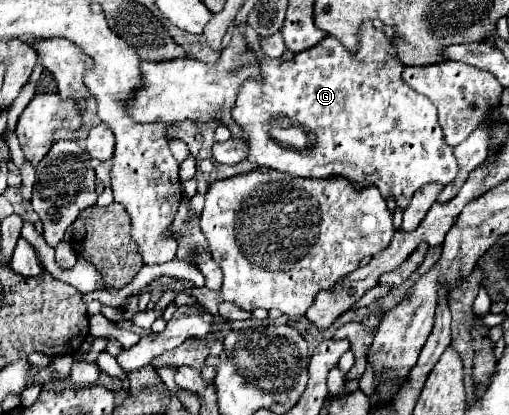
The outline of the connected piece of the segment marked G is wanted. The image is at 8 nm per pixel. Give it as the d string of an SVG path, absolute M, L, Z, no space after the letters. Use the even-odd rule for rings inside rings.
M362 22L360 24L360 30L358 30L358 52L352 54L344 44L340 44L340 40L336 40L334 36L326 36L322 38L316 46L312 48L306 48L298 54L294 54L292 60L284 62L282 58L258 58L258 64L260 64L260 74L258 78L250 78L246 80L242 86L240 86L240 92L238 92L238 98L236 98L236 104L232 108L232 120L234 124L238 124L238 128L242 128L242 140L248 144L248 160L256 166L266 166L266 168L274 168L278 172L286 172L290 176L314 176L314 178L328 178L328 176L344 176L348 178L350 182L354 182L356 186L362 186L362 184L374 184L378 186L380 194L384 198L396 198L398 206L406 208L412 194L424 186L424 184L430 184L430 182L440 182L440 184L448 184L454 180L456 172L458 172L458 164L456 164L456 158L452 154L450 148L446 148L444 144L444 138L442 138L442 128L438 126L438 118L436 118L436 108L434 104L426 98L426 96L420 96L418 92L414 92L410 86L406 86L402 80L400 80L400 72L404 68L404 64L398 60L396 56L396 46L392 42L388 42L388 38L376 30L372 26L372 22ZM290 126L296 126L300 128L302 132L306 134L312 134L314 136L314 144L312 146L304 146L304 148L296 148L294 144L286 144L282 140L276 138L276 130L280 128L290 128Z

